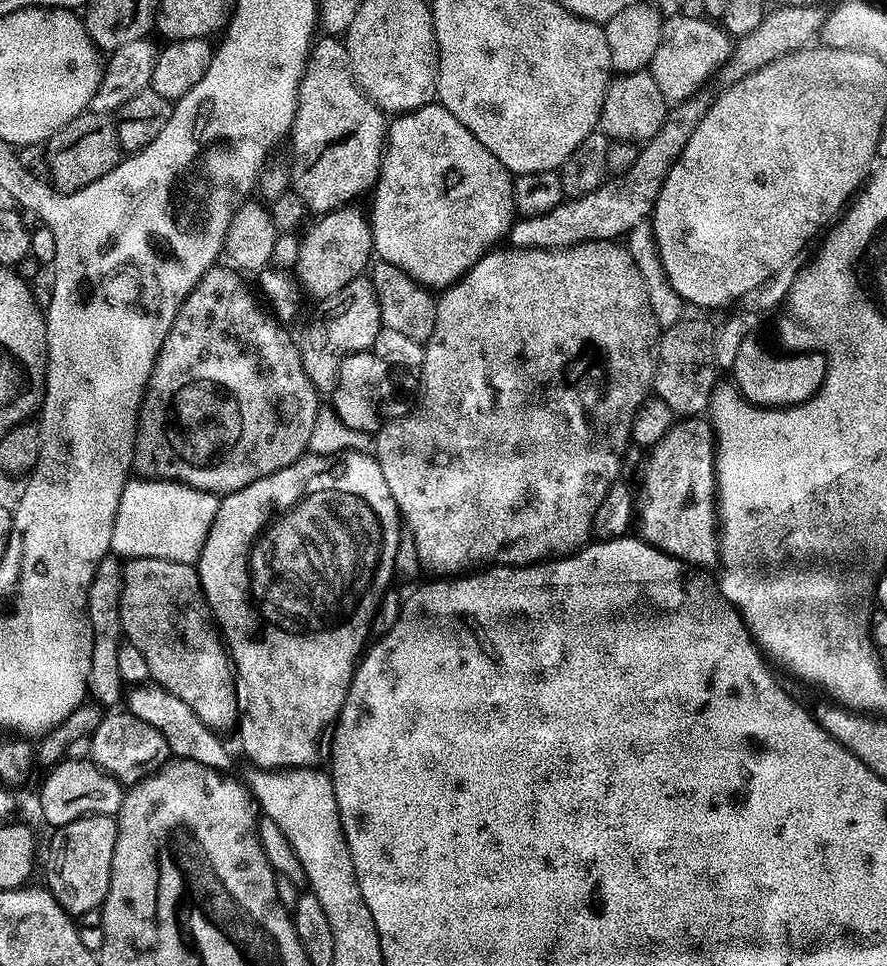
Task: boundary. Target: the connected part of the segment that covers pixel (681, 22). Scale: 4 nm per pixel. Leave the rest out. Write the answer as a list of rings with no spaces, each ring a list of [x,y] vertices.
[[[681,13],[673,14],[663,19],[660,44],[651,58],[648,73],[667,103],[685,102],[726,61],[731,47],[729,35],[719,25],[703,17],[696,19]]]

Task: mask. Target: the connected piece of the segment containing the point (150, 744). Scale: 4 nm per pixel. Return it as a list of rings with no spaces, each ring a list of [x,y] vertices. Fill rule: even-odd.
[[[126,710],[109,711],[91,737],[92,763],[103,768],[124,786],[131,786],[140,780],[145,780],[151,772],[156,772],[170,759],[166,738],[158,734],[158,730],[150,726],[150,722],[142,722],[142,718],[134,718],[134,714]]]

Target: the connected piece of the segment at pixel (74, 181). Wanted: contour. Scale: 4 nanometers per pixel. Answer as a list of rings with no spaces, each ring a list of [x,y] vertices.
[[[91,110],[62,126],[62,130],[46,142],[46,172],[49,172],[50,183],[57,192],[77,192],[90,186],[90,182],[98,182],[98,178],[110,174],[121,159],[122,149],[115,123],[107,115]]]

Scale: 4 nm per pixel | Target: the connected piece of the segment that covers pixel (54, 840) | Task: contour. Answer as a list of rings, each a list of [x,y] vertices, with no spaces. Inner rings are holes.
[[[88,815],[53,831],[46,860],[46,887],[71,916],[99,909],[109,892],[117,822],[108,815]]]

